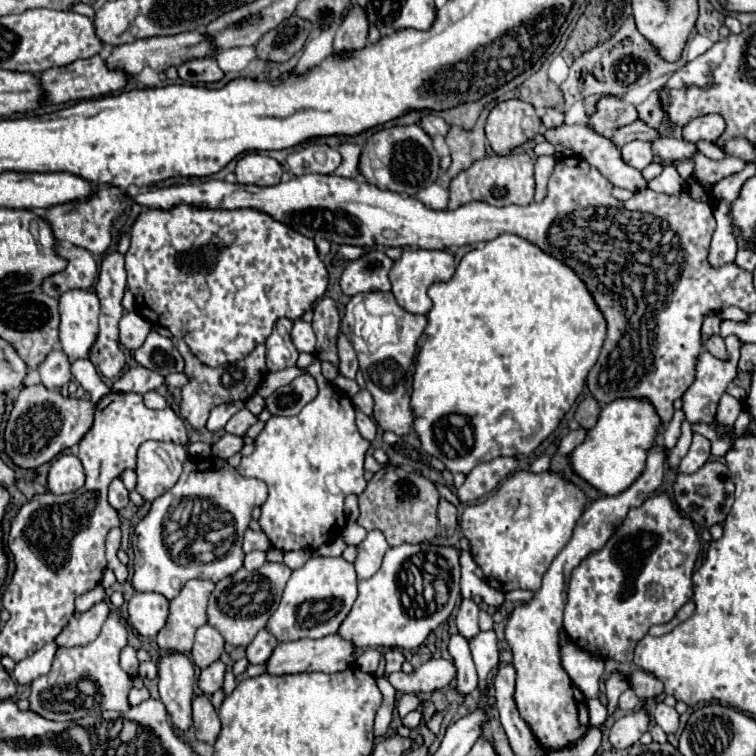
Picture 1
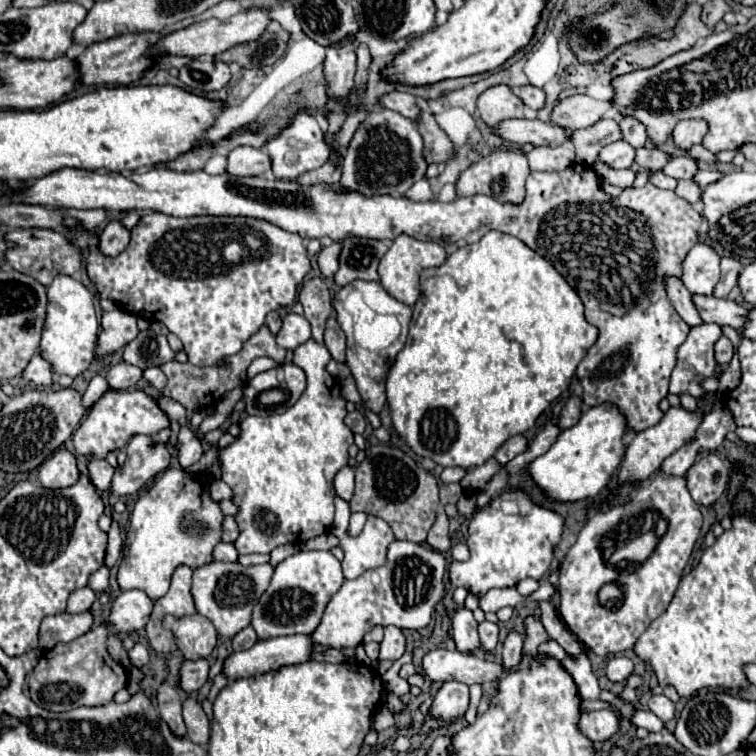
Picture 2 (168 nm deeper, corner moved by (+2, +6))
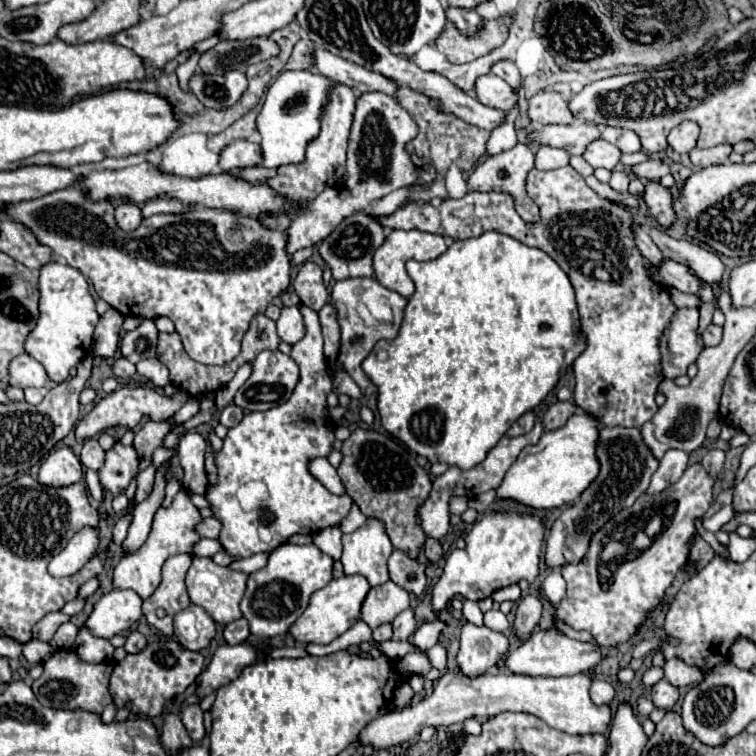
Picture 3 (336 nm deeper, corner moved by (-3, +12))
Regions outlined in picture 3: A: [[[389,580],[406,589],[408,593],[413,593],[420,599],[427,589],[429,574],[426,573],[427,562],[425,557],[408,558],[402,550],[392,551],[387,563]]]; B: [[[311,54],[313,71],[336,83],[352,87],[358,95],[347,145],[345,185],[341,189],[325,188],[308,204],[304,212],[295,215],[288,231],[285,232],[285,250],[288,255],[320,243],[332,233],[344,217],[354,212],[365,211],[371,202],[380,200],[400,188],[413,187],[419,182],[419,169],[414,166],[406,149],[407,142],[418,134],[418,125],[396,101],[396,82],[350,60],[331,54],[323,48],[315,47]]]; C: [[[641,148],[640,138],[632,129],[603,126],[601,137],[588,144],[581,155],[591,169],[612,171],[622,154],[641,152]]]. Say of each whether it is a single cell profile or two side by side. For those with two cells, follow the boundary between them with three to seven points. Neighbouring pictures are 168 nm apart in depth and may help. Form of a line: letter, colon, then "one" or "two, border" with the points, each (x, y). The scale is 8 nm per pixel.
A: one
B: two, border (358, 93), (376, 90), (394, 96)
C: two, border (601, 137), (615, 145), (621, 154)

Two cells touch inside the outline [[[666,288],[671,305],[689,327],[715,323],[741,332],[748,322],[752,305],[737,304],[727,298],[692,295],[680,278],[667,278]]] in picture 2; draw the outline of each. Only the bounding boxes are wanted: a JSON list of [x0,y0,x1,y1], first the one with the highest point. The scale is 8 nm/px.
[[666,278,706,327],[692,295,752,332]]

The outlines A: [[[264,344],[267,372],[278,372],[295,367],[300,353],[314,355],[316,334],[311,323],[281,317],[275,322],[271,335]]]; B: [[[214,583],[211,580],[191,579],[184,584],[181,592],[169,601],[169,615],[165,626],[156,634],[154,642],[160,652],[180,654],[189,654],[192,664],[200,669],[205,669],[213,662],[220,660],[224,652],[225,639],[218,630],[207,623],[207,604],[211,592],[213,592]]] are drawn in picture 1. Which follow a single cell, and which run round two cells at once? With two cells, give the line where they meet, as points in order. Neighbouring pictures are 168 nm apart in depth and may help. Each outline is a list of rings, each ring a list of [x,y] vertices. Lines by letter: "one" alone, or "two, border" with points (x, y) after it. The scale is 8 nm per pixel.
A: two, border (293, 321), (289, 332), (290, 340), (299, 353)
B: two, border (208, 623), (203, 623), (193, 633), (189, 653)

